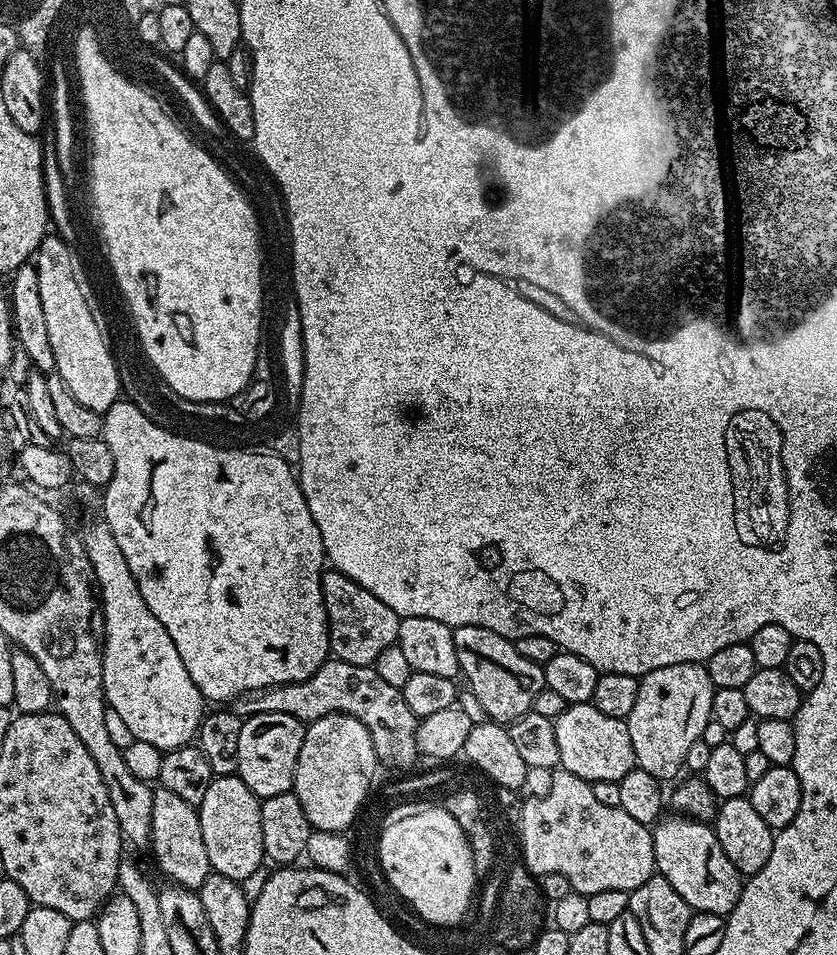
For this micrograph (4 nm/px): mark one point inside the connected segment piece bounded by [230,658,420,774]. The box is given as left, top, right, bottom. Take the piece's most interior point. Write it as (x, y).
(358, 691)

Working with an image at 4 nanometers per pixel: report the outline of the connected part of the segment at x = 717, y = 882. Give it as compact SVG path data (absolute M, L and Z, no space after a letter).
M679 814L671 817L673 820L667 818L661 819L655 825L652 833L652 841L654 842L654 854L656 855L656 872L666 878L666 882L670 882L670 886L674 886L674 890L678 890L678 894L682 894L682 898L688 903L691 908L697 912L713 912L722 917L727 917L729 912L734 910L734 906L740 901L740 889L742 887L742 877L739 870L734 866L734 862L730 862L730 858L726 858L726 850L722 850L722 842L718 842L716 837L715 827L711 823L695 818L685 818Z

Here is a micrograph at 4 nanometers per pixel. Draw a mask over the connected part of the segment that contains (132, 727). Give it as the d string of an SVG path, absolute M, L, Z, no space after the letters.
M96 518L85 526L82 539L90 558L92 575L98 585L100 606L104 610L102 682L107 707L124 719L133 740L150 742L150 746L159 748L163 753L191 745L197 739L200 723L206 715L204 695L198 686L194 686L194 678L190 678L170 634L166 634L166 626L162 626L162 622L150 614L150 606L146 606L146 598L142 598L142 590L138 590L134 574L130 574L130 566L126 566L126 557L122 555L118 542L114 542L110 526L103 518Z

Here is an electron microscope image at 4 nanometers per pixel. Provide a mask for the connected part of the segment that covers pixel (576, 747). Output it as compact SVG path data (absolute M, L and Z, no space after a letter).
M590 702L586 704L570 704L565 712L555 720L558 734L558 754L560 768L589 782L618 782L630 770L636 767L634 746L630 746L630 730L627 723L618 718L610 718L610 714L602 714Z

